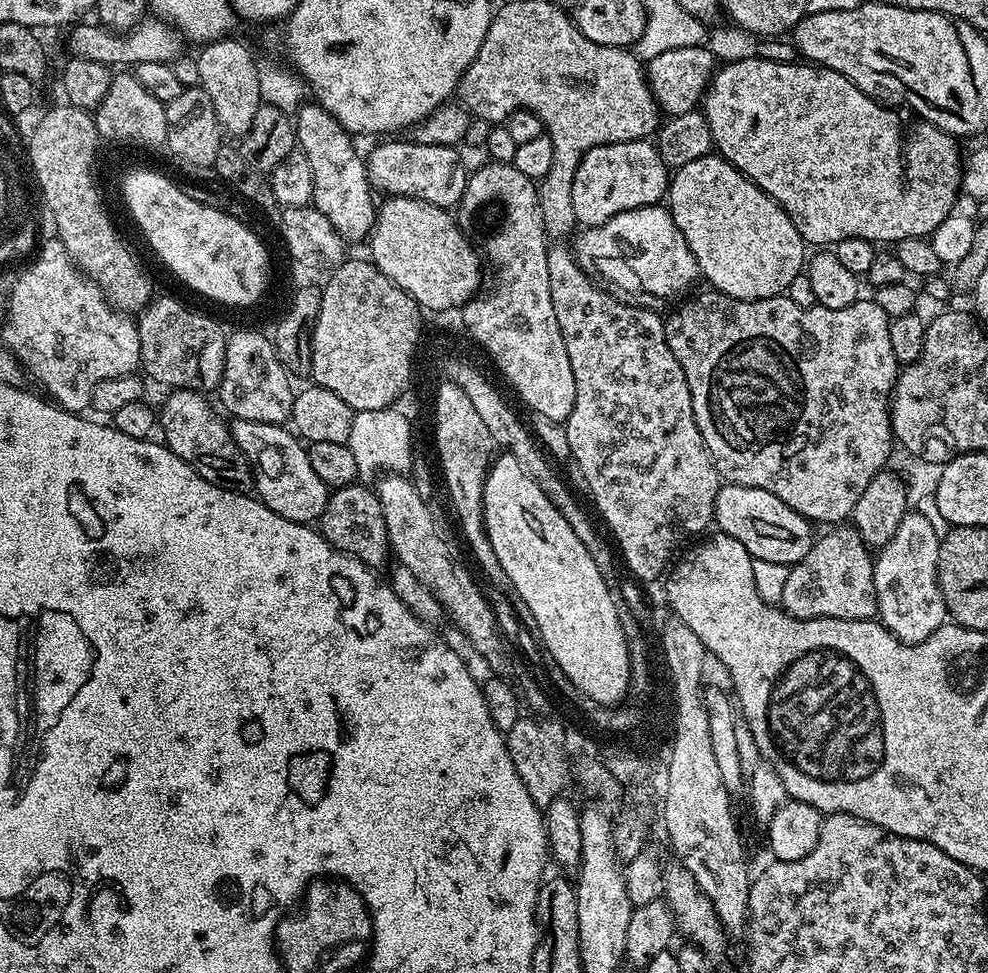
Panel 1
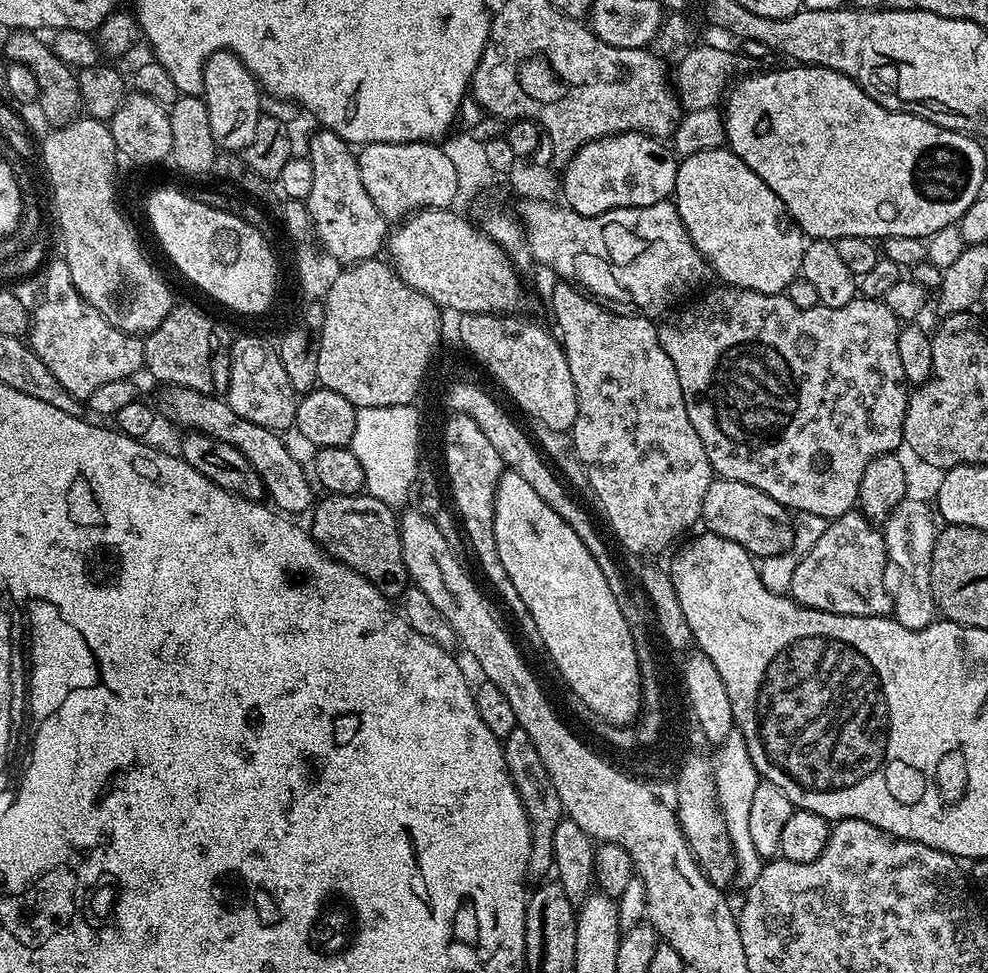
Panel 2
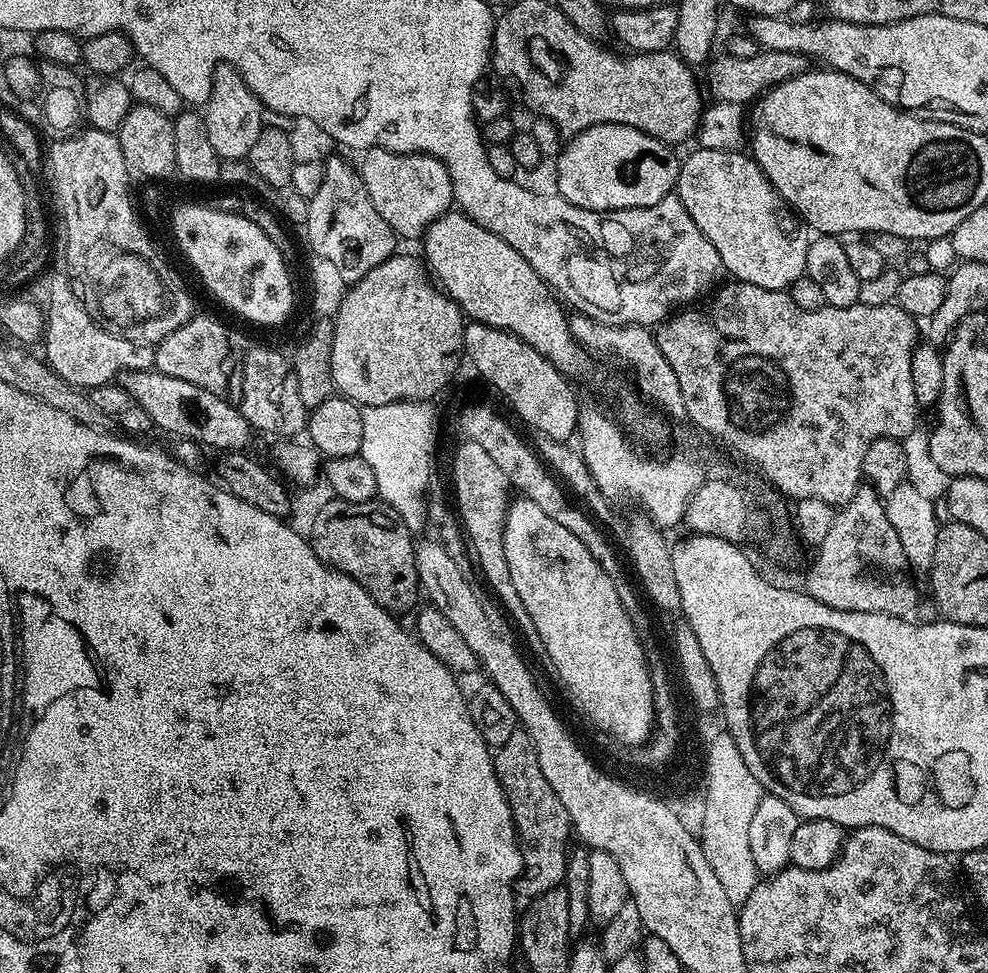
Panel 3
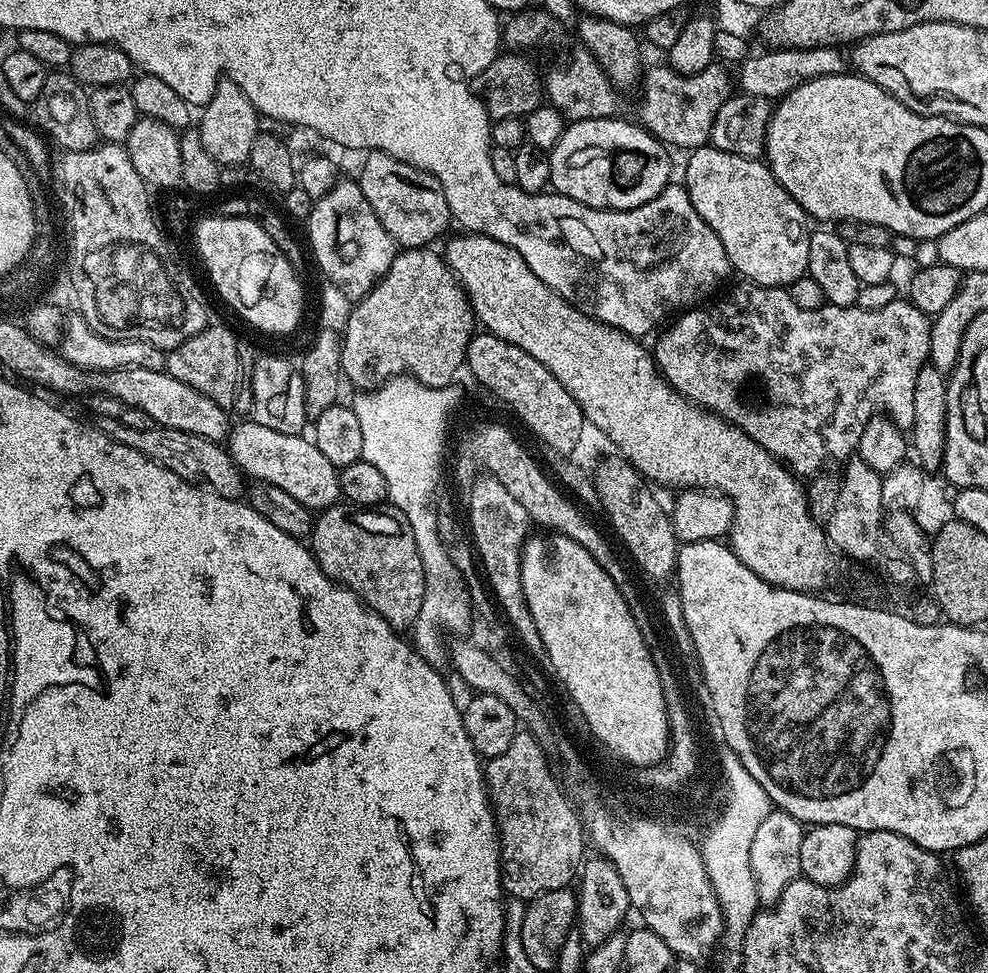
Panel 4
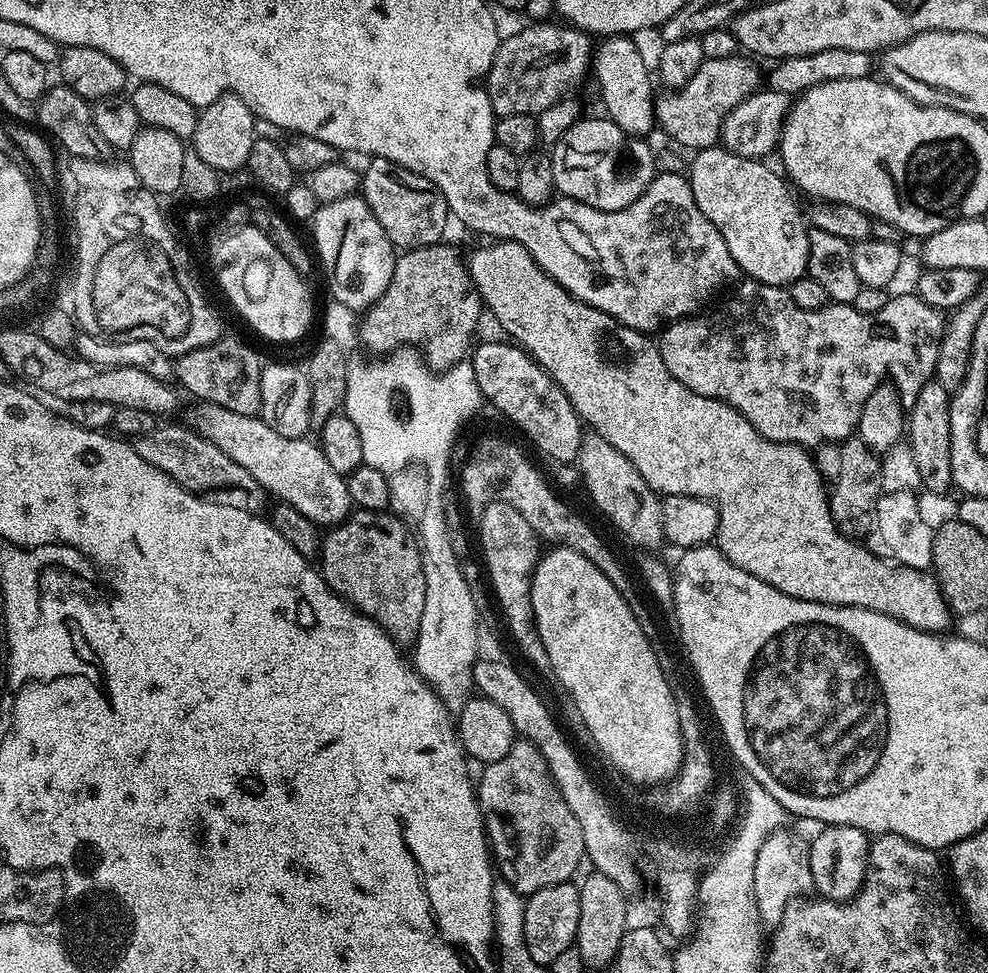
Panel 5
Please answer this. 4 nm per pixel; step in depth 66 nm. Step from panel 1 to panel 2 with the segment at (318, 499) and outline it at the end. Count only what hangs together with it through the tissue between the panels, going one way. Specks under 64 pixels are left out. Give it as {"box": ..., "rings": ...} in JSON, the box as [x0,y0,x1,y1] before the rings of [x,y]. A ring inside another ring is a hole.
{"box":[163,386,313,514],"rings":[[[168,386],[163,391],[165,418],[173,420],[178,427],[184,428],[183,430],[205,432],[206,435],[218,438],[238,449],[262,478],[267,499],[281,513],[293,514],[292,512],[304,511],[307,513],[313,507],[313,481],[310,479],[306,468],[306,473],[304,473],[304,468],[296,461],[295,454],[284,445],[283,439],[285,437],[281,433],[272,432],[266,426],[258,426],[258,422],[250,422],[246,418],[234,414],[234,410],[228,405],[227,399],[207,396],[198,390],[179,386]]]}

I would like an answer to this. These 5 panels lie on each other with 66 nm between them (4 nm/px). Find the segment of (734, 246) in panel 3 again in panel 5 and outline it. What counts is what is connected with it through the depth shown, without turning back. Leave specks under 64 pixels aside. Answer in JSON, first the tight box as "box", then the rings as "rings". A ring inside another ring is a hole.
{"box":[686,146,809,286],"rings":[[[723,146],[702,148],[693,156],[692,165],[686,169],[688,190],[694,194],[705,221],[726,238],[726,250],[730,250],[741,273],[750,280],[781,286],[805,275],[809,225],[785,177],[775,167],[767,168],[764,160],[736,156]]]}

